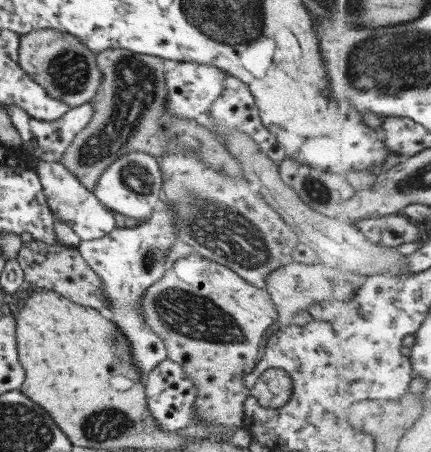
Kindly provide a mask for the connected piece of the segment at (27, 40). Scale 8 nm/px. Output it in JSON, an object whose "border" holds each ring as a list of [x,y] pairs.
{"border":[[[52,28],[18,35],[18,65],[33,82],[54,99],[75,108],[88,102],[101,83],[96,57],[78,38]]]}

